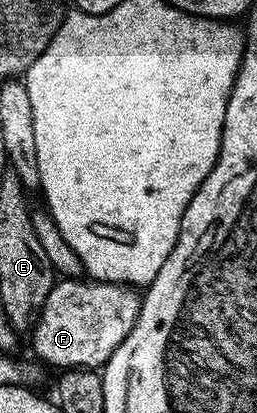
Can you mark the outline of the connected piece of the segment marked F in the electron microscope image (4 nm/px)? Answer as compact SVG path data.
M81 278L54 281L31 331L33 350L46 367L101 368L127 340L141 314L143 298L134 287L119 282Z

